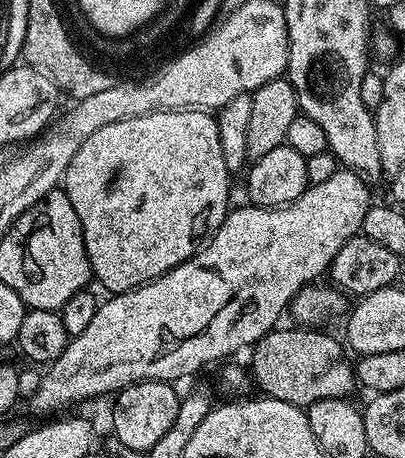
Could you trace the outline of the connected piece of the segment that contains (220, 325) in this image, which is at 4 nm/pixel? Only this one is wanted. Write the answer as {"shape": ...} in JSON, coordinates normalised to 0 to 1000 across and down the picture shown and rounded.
{"shape":[[[835,369],[825,378],[825,386],[815,386],[815,395],[795,395],[793,400],[773,400],[751,415],[746,430],[736,439],[711,443],[704,452],[637,452],[630,448],[593,448],[580,456],[565,459],[563,469],[553,478],[551,491],[538,498],[531,513],[506,528],[504,537],[484,550],[474,563],[464,566],[449,579],[440,579],[427,592],[415,592],[398,609],[380,609],[365,620],[348,627],[333,627],[326,635],[301,635],[267,648],[267,655],[249,659],[237,672],[232,692],[225,694],[222,710],[215,712],[202,727],[175,736],[173,749],[180,760],[153,771],[153,779],[143,788],[133,788],[106,803],[106,834],[94,841],[89,856],[74,858],[64,867],[69,880],[69,897],[79,906],[109,906],[99,910],[138,910],[151,904],[148,889],[178,889],[185,880],[207,880],[215,871],[237,871],[244,862],[274,865],[291,858],[306,845],[319,845],[333,836],[348,836],[363,828],[402,828],[407,832],[437,832],[452,819],[474,819],[481,810],[501,806],[511,793],[523,793],[531,784],[553,784],[560,775],[573,775],[580,766],[620,760],[630,753],[649,731],[659,731],[664,723],[684,712],[681,705],[691,697],[691,686],[701,677],[714,677],[716,664],[728,648],[751,629],[768,620],[790,598],[807,594],[820,581],[825,561],[835,561],[835,544],[844,544],[844,535],[854,535],[854,526],[864,526],[864,517],[891,511],[899,476],[914,450],[909,437],[911,402],[891,391],[874,373],[857,369]]]}

